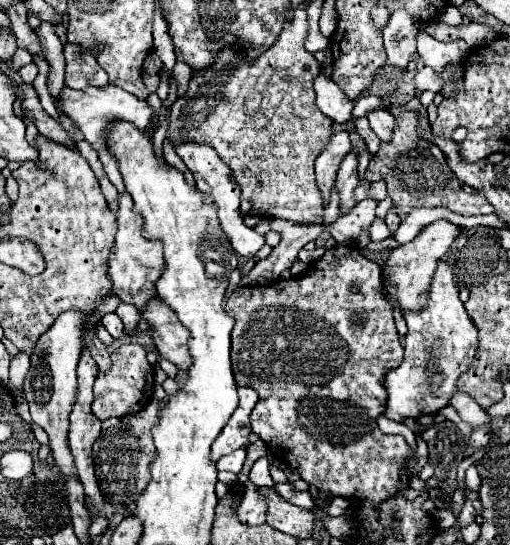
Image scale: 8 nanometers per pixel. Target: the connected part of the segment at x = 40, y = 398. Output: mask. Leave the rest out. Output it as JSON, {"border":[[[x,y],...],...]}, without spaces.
{"border":[[[63,313],[57,317],[55,325],[41,335],[31,355],[31,369],[25,377],[23,395],[29,403],[33,423],[41,425],[49,435],[49,447],[55,459],[55,465],[69,477],[77,477],[75,461],[67,443],[69,433],[69,413],[77,397],[77,361],[81,353],[81,313]]]}

